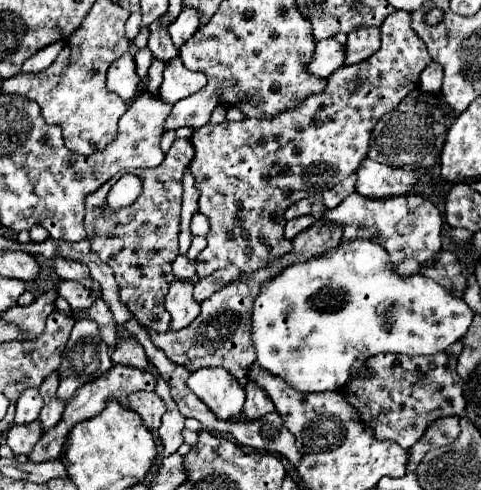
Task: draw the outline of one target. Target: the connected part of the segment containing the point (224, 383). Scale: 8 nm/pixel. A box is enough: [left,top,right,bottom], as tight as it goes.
[187,368,245,420]

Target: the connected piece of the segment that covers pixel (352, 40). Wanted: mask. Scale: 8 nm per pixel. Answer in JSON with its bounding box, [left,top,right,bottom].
[345,27,381,66]

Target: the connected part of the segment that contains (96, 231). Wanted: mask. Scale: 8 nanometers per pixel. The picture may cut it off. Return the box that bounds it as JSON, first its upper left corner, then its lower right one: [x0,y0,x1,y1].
[85,138,193,334]

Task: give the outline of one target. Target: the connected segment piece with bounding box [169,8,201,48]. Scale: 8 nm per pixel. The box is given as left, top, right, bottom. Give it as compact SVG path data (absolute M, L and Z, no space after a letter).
M185 8L177 20L169 26L169 34L171 34L171 40L175 42L175 46L179 48L197 28L199 28L199 20L201 20L201 12L199 10L191 10L191 8Z

